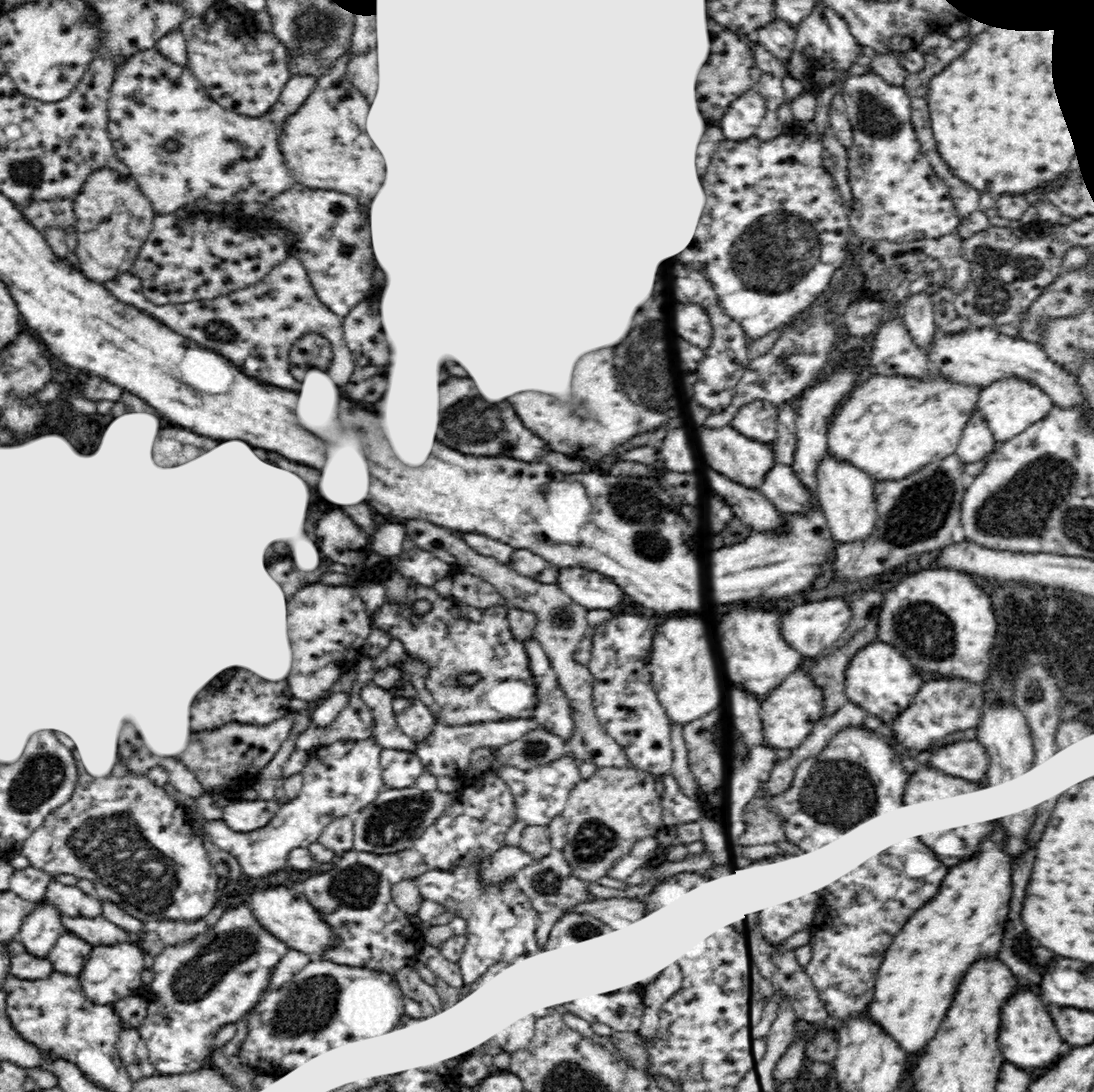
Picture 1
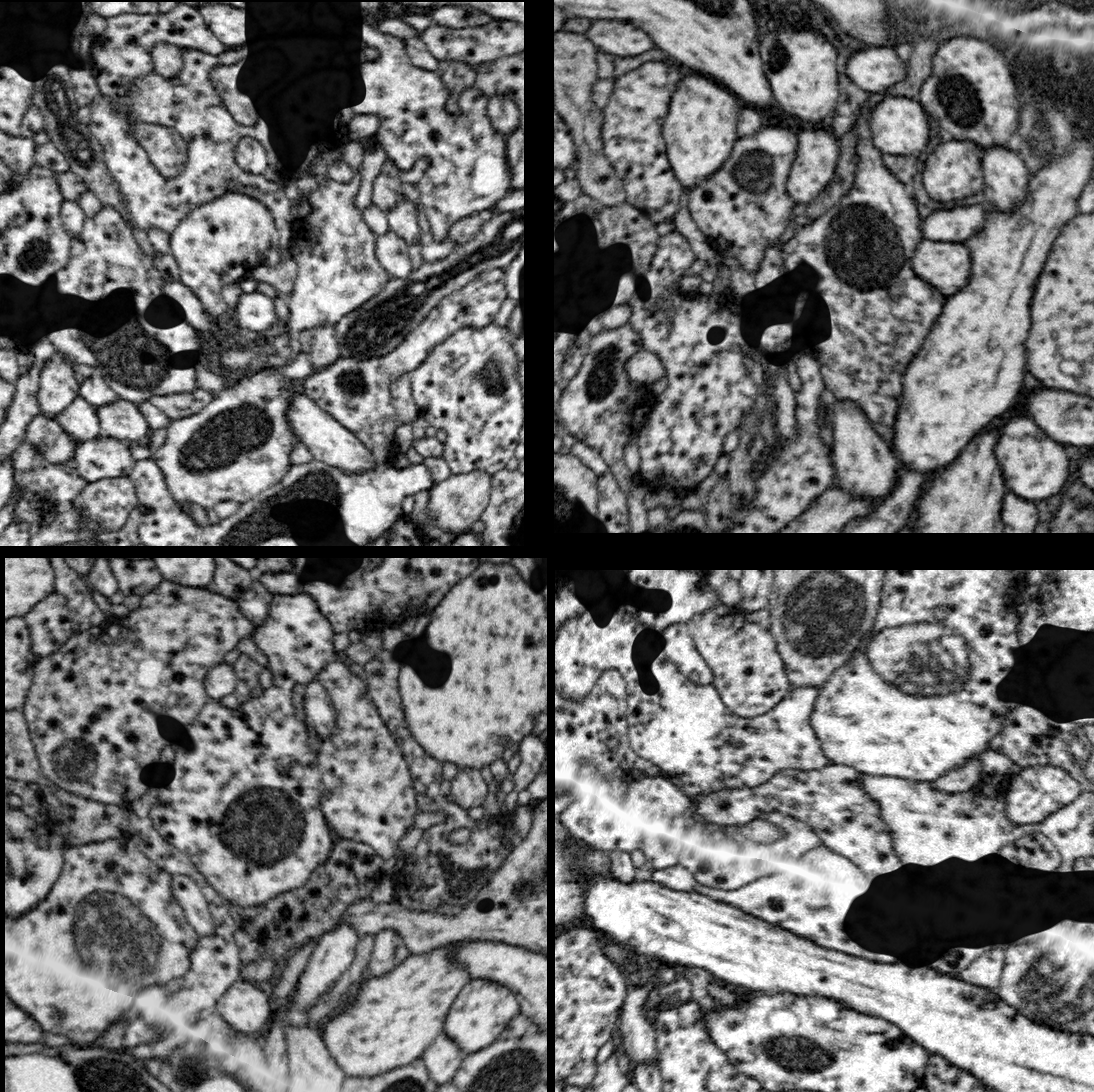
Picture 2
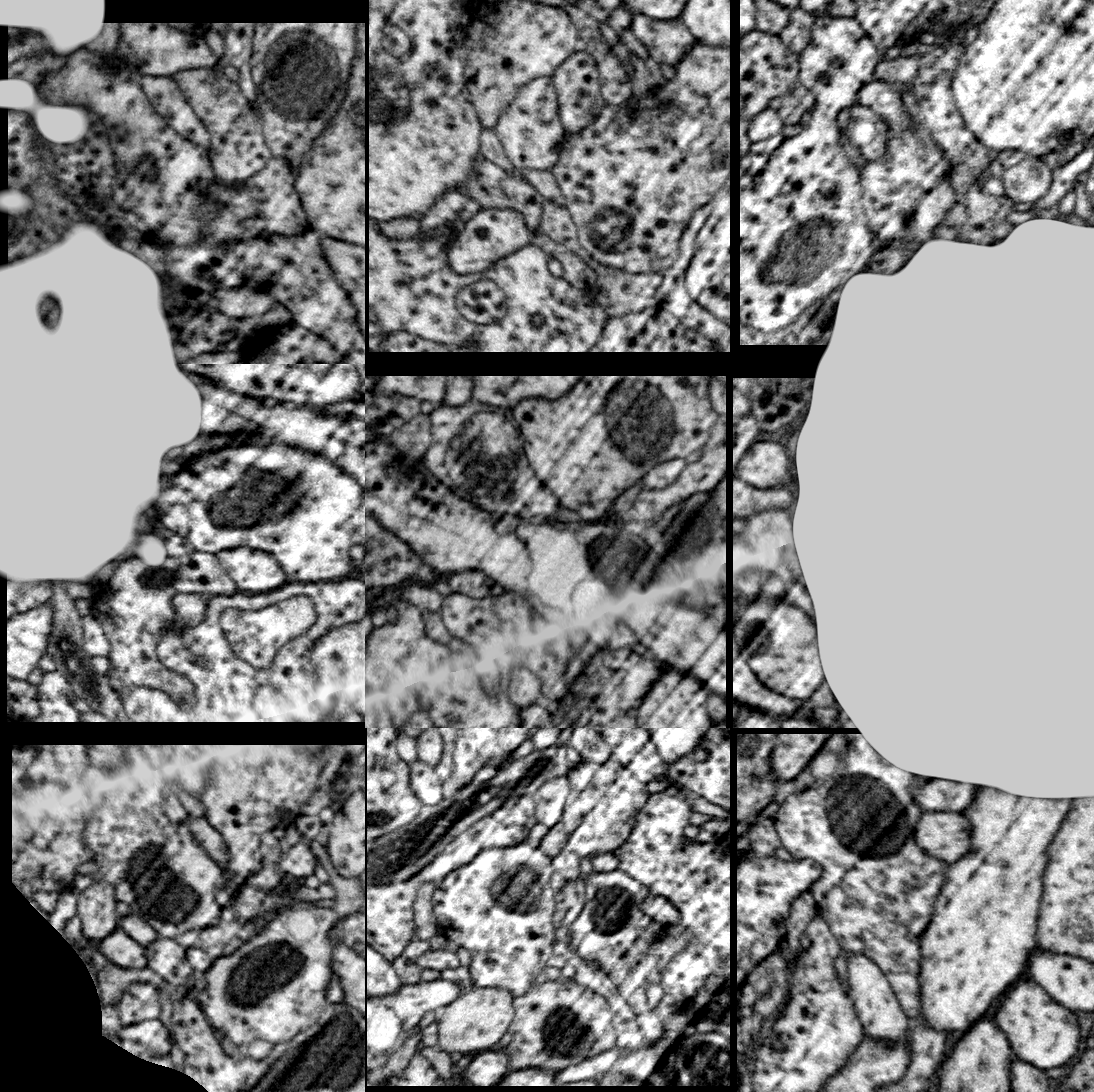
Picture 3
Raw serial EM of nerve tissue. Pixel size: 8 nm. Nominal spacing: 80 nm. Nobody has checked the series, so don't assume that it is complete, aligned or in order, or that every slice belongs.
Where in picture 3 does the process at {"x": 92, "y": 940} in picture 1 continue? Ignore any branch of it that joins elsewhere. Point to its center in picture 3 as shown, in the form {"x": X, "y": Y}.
{"x": 164, "y": 957}

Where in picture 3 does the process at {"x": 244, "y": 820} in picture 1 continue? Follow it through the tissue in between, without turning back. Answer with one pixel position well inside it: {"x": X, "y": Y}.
{"x": 300, "y": 861}

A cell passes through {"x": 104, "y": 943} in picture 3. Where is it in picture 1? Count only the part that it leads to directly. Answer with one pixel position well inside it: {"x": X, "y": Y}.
{"x": 70, "y": 954}

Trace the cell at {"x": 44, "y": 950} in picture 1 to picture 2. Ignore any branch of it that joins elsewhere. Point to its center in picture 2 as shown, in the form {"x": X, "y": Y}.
{"x": 59, "y": 388}

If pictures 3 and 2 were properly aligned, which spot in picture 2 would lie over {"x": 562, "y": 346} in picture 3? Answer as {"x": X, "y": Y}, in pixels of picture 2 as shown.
{"x": 22, "y": 889}

